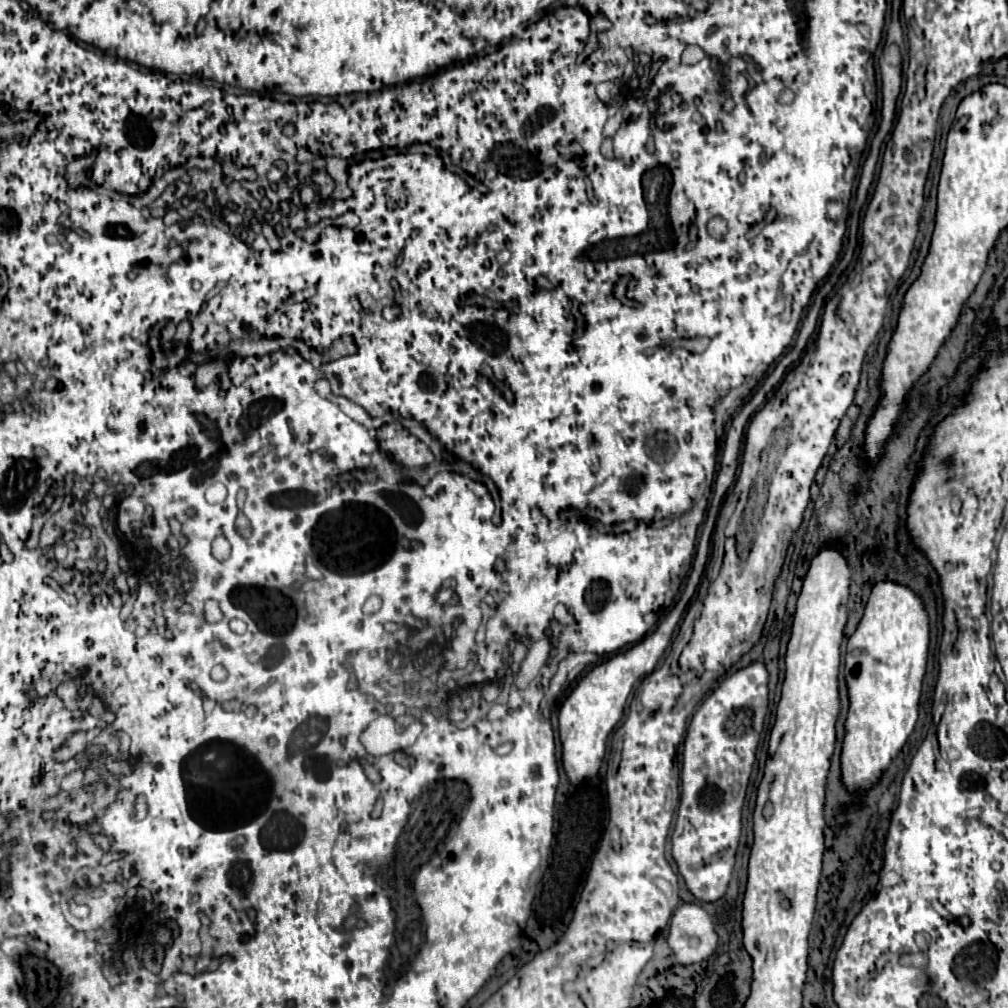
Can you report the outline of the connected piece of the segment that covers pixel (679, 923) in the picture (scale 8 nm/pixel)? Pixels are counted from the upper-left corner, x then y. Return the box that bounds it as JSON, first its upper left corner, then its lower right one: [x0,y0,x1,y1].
[667,904,717,966]

